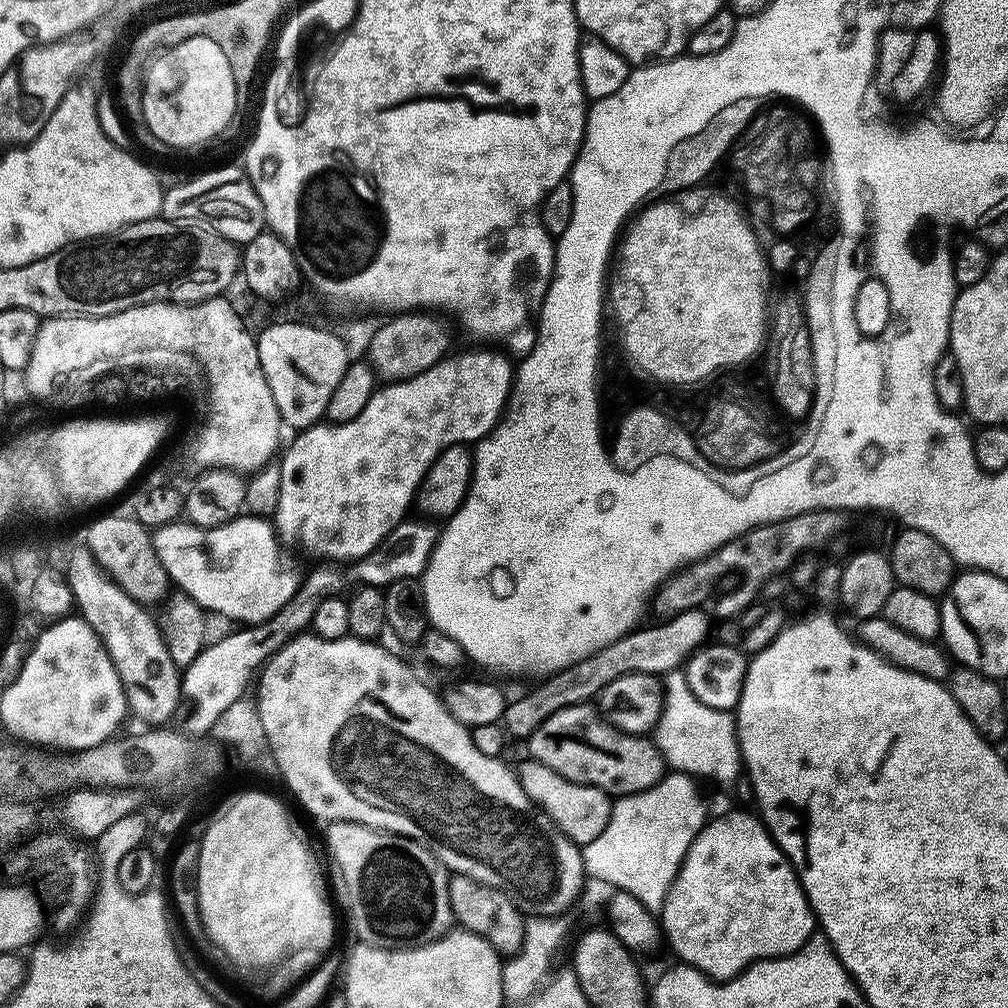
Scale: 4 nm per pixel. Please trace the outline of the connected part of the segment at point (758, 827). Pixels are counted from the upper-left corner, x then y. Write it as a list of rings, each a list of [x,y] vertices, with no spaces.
[[[728,812],[725,816],[718,817],[717,820],[712,818],[705,823],[702,831],[694,838],[684,859],[684,865],[680,867],[675,882],[672,883],[672,887],[668,889],[668,895],[664,898],[664,907],[658,913],[658,923],[662,929],[663,939],[668,939],[673,954],[680,959],[677,961],[689,968],[697,968],[699,972],[703,972],[705,976],[717,982],[732,980],[749,964],[755,964],[758,960],[771,960],[778,956],[792,955],[812,937],[818,928],[816,916],[812,912],[812,907],[808,905],[808,899],[800,884],[800,878],[796,875],[796,869],[788,860],[787,854],[772,839],[772,835],[764,826],[763,819],[753,816],[748,812]]]

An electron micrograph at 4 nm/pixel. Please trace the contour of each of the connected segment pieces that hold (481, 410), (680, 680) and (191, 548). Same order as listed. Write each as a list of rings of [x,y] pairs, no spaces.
[[[492,346],[480,347],[484,348],[460,352],[457,356],[449,354],[430,366],[430,370],[409,380],[377,387],[370,402],[366,402],[366,410],[350,422],[317,422],[293,435],[296,437],[292,445],[283,449],[284,457],[278,460],[282,470],[282,494],[278,494],[274,524],[279,535],[300,536],[310,551],[328,560],[355,562],[373,552],[386,534],[409,515],[408,507],[411,504],[413,507],[420,484],[433,462],[450,446],[468,446],[480,441],[500,423],[512,395],[514,364],[503,351],[495,352]]]
[[[676,669],[665,673],[662,680],[664,705],[660,711],[659,722],[654,729],[654,743],[664,757],[665,763],[673,770],[690,776],[712,776],[716,782],[732,784],[742,772],[739,740],[736,739],[735,719],[729,711],[712,709],[702,704],[690,690],[683,671]]]
[[[241,514],[236,519],[217,528],[197,528],[195,524],[175,522],[157,527],[151,533],[152,545],[156,548],[162,566],[168,572],[168,579],[189,596],[191,603],[205,613],[224,614],[233,622],[244,626],[266,624],[269,618],[278,614],[300,588],[301,573],[296,573],[296,564],[280,552],[281,537],[271,519],[251,514]]]

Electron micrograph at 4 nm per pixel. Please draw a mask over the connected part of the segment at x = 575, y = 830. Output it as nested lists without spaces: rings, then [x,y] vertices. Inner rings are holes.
[[[524,758],[520,768],[518,767],[518,775],[522,790],[526,790],[532,803],[545,812],[548,819],[576,845],[583,846],[594,842],[594,838],[598,838],[598,834],[606,830],[606,822],[610,822],[614,800],[602,789],[570,782],[562,778],[562,774],[550,770],[550,766],[542,766],[542,762],[531,758]]]

